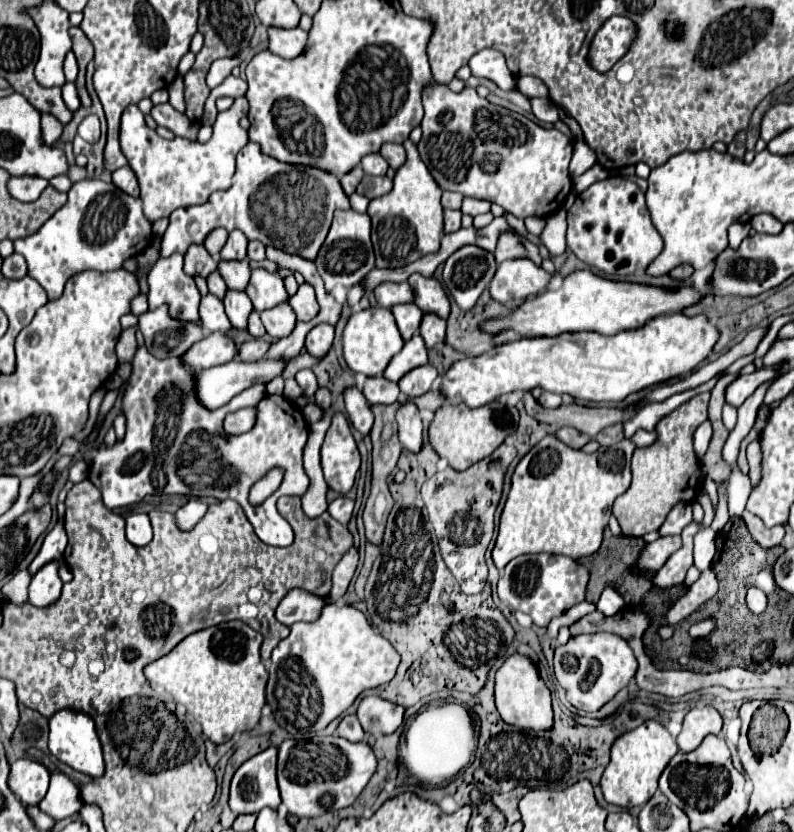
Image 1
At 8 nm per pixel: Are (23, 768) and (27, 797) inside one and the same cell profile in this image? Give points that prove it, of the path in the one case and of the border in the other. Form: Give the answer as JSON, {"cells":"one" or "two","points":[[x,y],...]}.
{"cells":"one","points":[[22,782]]}

